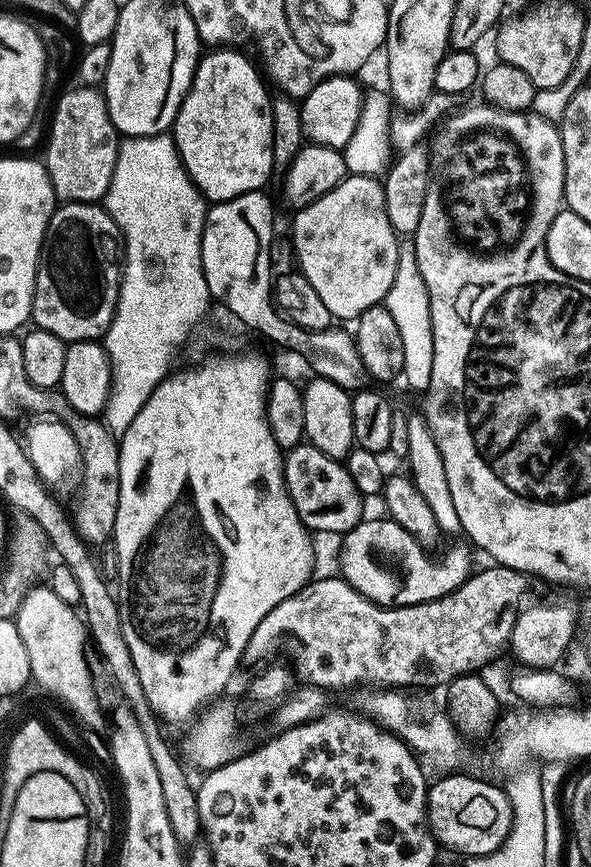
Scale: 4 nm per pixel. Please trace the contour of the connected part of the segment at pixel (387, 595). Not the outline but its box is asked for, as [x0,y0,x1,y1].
[338,518,474,608]

